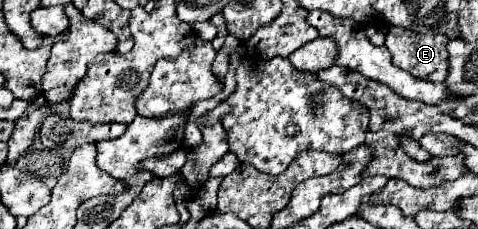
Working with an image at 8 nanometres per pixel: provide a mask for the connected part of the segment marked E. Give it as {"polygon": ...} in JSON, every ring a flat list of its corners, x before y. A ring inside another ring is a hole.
{"polygon":[[392,26,386,36,386,48,392,52,394,66,426,78,444,82,448,76,448,50,444,34,420,34]]}

